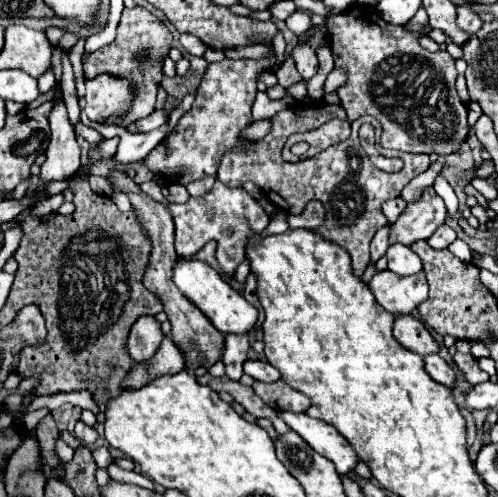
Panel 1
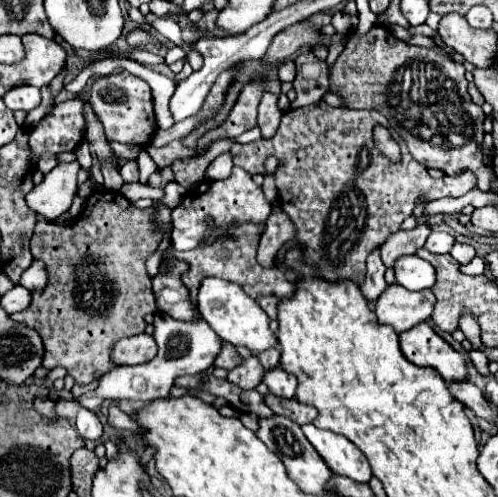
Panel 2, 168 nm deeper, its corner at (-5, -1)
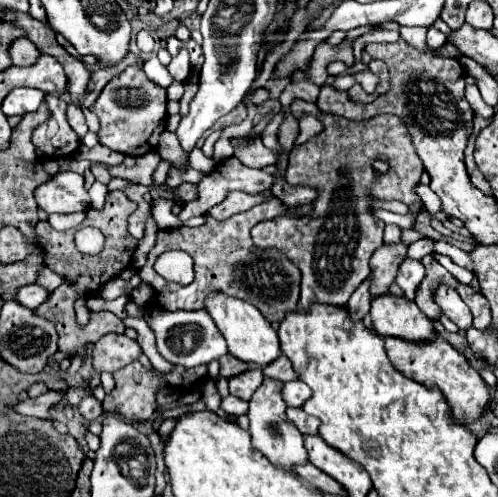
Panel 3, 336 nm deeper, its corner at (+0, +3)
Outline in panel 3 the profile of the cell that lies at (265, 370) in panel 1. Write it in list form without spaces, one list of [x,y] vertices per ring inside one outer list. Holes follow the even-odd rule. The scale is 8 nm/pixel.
[[[292,380],[292,382],[284,382],[282,386],[282,398],[288,406],[294,406],[294,408],[300,408],[304,404],[304,400],[308,400],[312,394],[312,390],[300,382],[300,380]]]

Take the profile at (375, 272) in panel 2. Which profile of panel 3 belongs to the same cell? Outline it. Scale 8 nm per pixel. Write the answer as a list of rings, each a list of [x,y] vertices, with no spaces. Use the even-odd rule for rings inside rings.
[[[366,278],[356,290],[354,290],[354,294],[352,294],[352,298],[348,300],[348,310],[350,310],[350,314],[352,314],[352,318],[356,318],[356,320],[362,320],[368,312],[370,312],[370,300],[372,300],[372,296],[370,296],[370,278]]]

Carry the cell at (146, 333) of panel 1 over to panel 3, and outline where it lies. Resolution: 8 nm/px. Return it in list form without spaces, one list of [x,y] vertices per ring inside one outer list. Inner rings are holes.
[[[106,334],[94,344],[92,362],[96,372],[114,372],[138,360],[140,354],[140,344],[126,334]]]

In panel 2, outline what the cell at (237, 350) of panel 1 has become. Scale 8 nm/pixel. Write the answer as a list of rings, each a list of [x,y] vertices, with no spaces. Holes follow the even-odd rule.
[[[251,356],[251,358],[243,360],[241,366],[233,368],[233,370],[229,372],[227,380],[233,382],[233,384],[237,384],[237,386],[243,388],[243,390],[253,390],[253,388],[263,380],[263,374],[265,374],[265,368],[261,366],[259,358]]]

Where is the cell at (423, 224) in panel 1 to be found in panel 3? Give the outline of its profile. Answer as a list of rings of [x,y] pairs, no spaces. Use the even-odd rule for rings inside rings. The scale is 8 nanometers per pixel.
[[[382,244],[370,258],[372,270],[372,296],[380,296],[388,292],[388,286],[394,282],[400,262],[406,258],[408,244]]]

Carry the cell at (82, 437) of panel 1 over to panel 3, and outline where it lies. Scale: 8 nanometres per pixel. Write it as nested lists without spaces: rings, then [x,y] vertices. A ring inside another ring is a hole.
[[[86,396],[80,406],[78,406],[84,422],[94,422],[104,410],[102,410],[102,402],[98,402],[94,396]]]

